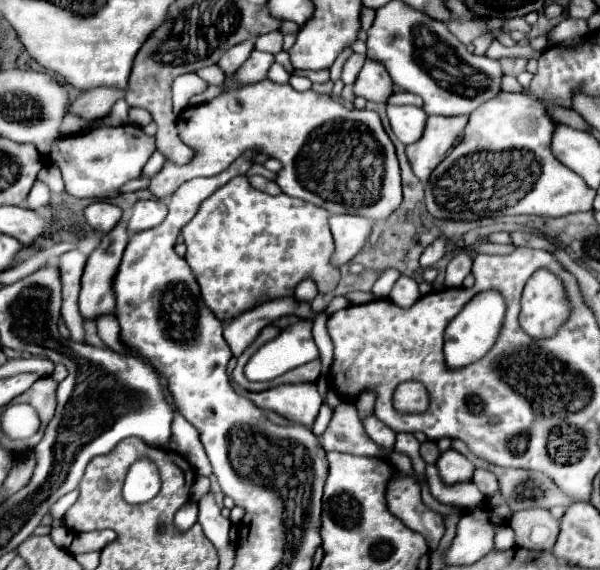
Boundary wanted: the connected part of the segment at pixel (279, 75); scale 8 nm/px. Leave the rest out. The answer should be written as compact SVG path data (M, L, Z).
M274 63L274 65L270 67L270 71L268 71L268 79L272 79L274 83L288 83L290 73L286 73L280 63Z

